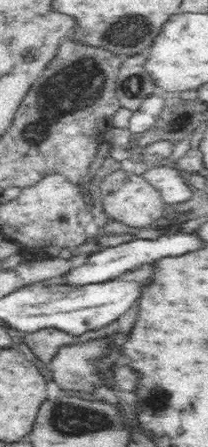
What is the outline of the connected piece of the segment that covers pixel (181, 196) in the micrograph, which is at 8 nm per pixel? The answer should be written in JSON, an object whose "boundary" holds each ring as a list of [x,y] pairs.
{"boundary":[[[171,165],[149,166],[142,175],[154,188],[159,190],[158,193],[166,206],[182,204],[192,198],[188,182],[182,179],[182,174]]]}

